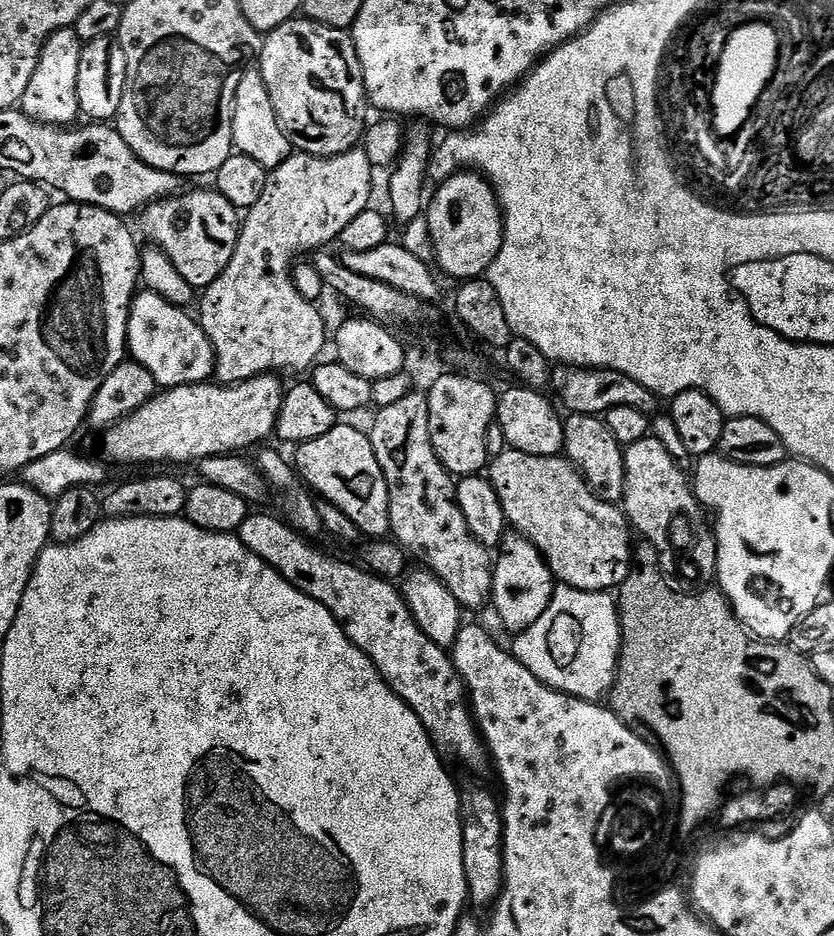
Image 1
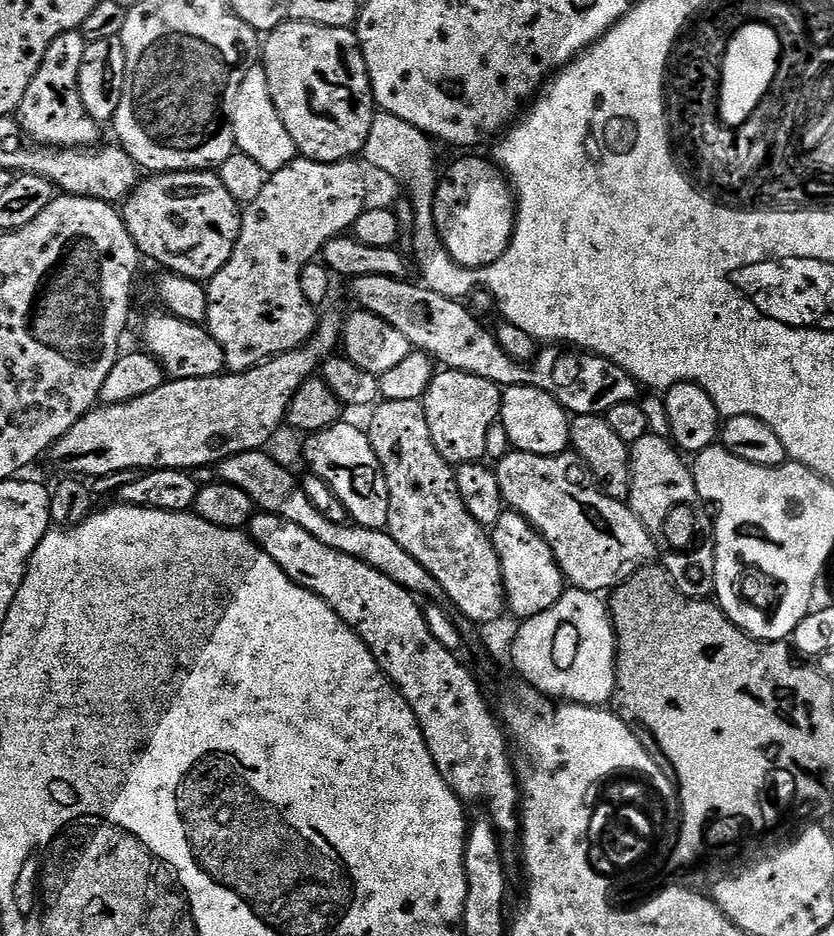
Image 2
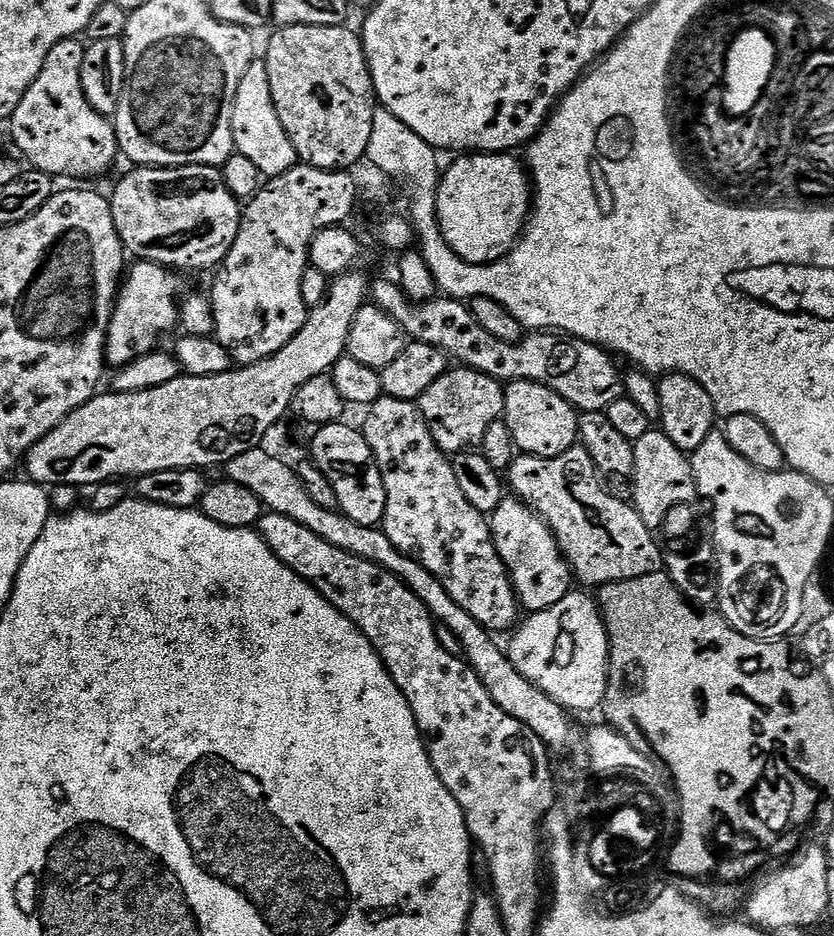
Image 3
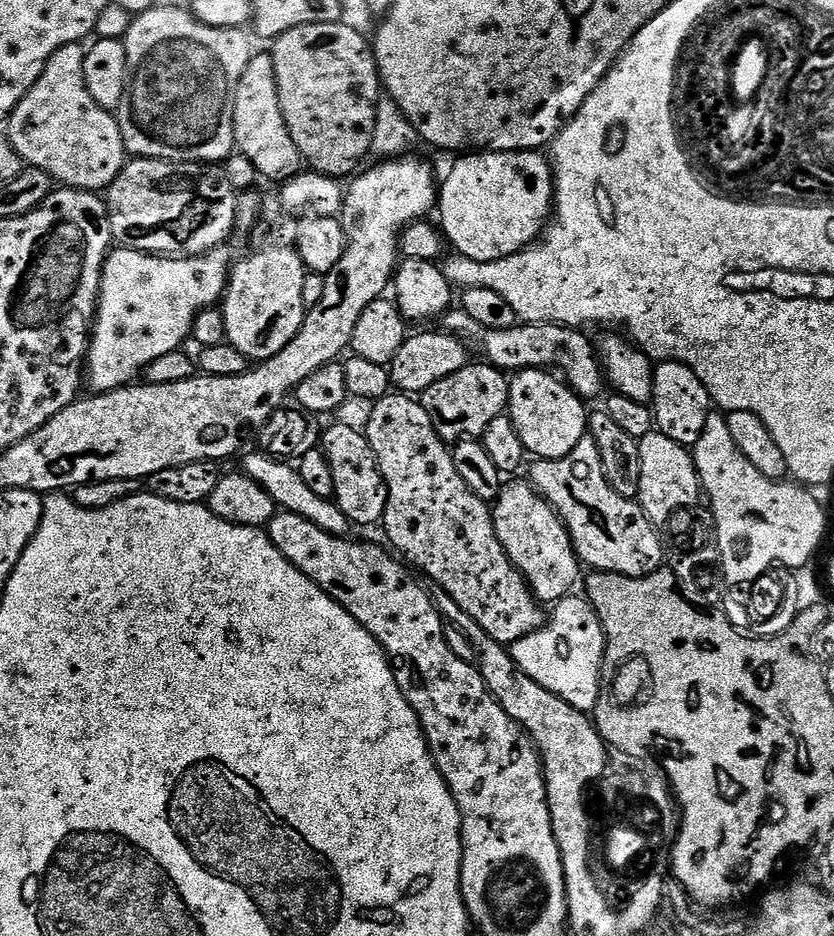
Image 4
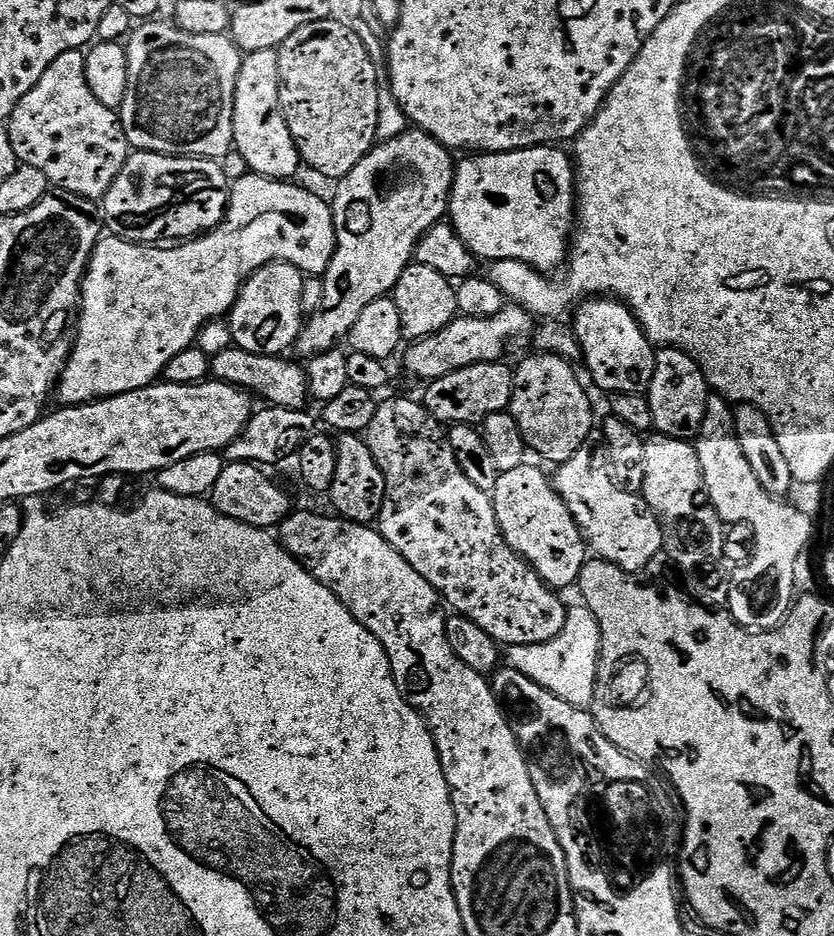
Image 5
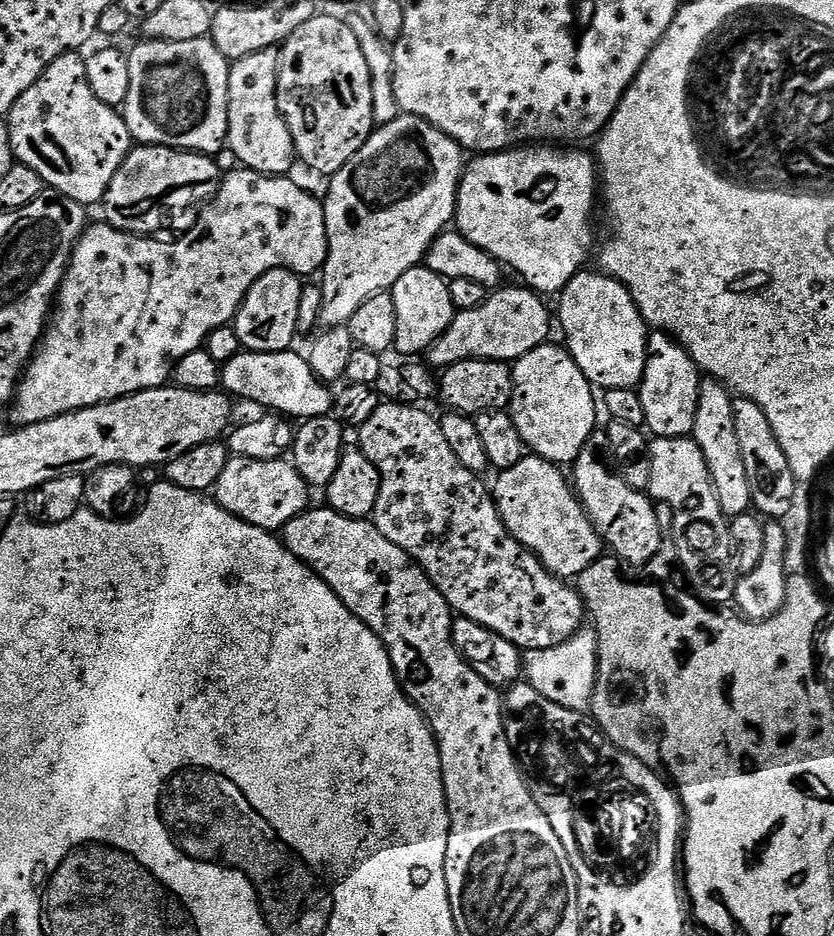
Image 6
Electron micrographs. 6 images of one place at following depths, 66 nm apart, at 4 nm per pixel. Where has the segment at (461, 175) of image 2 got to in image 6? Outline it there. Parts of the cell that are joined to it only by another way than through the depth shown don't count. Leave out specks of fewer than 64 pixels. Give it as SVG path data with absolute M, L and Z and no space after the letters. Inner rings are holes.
M520 146L515 150L505 150L502 152L493 152L491 154L480 154L475 157L476 160L467 165L464 169L464 177L460 179L460 193L456 195L456 219L455 227L460 235L464 236L470 242L474 242L474 246L478 246L482 250L486 250L486 254L490 254L501 265L507 266L509 269L516 268L516 272L521 276L523 283L527 287L539 294L547 294L546 292L554 292L560 294L563 289L576 275L578 275L585 267L584 264L588 260L588 255L597 247L596 232L592 229L592 215L596 212L596 200L598 204L598 164L594 159L593 153L579 152L576 146Z

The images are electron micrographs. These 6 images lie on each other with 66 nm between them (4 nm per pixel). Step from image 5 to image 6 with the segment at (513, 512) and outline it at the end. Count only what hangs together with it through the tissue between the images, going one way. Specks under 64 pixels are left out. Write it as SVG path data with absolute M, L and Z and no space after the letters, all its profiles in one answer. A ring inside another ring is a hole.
M535 454L525 455L516 466L501 471L494 484L494 499L508 533L519 542L523 548L528 548L544 564L553 576L561 578L579 578L582 570L590 566L602 555L602 537L588 509L584 507L575 487L564 477L565 469L558 464L551 464Z

